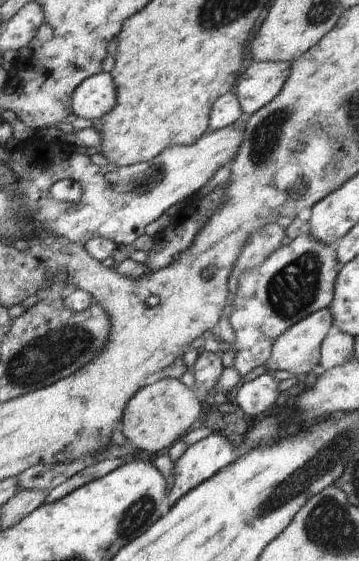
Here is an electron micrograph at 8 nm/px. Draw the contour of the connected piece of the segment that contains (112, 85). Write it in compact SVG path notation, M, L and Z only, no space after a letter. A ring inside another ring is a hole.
M110 73L91 76L76 89L73 112L91 121L111 113L118 104L116 80Z

